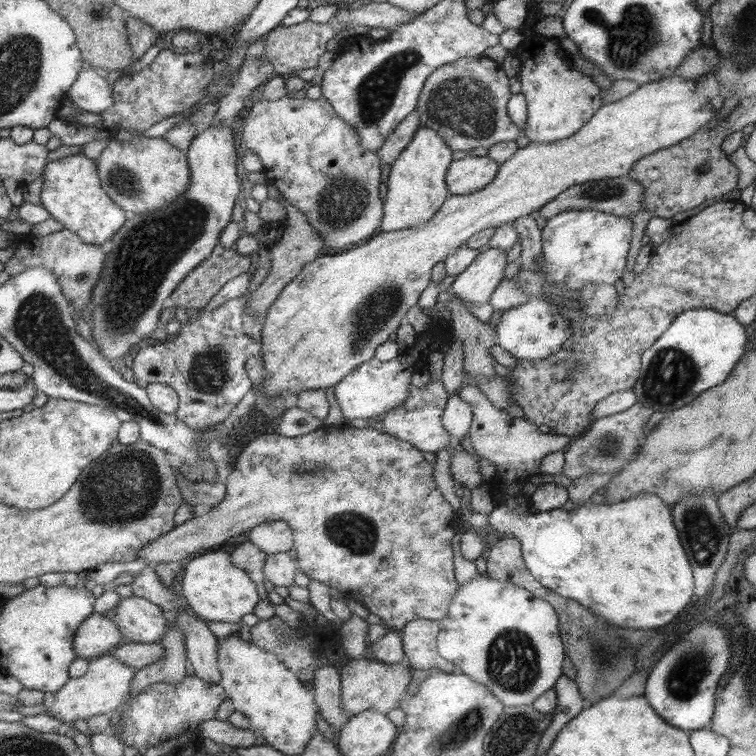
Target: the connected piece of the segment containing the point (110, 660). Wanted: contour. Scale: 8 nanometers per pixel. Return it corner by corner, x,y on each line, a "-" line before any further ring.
107,654
93,658
89,662
87,674
80,678
70,678
69,683
59,692
44,695
42,702
44,712
66,723
72,723
74,720
88,720
100,714
110,714
129,699
135,675
136,669
132,669
113,655

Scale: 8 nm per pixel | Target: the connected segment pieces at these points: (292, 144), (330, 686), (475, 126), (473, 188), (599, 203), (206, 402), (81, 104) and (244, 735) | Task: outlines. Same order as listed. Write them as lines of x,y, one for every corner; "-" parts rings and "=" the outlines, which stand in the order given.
284,96
280,100
259,99
242,128
242,140
262,162
263,174
284,199
308,218
312,230
322,236
327,253
341,252
372,238
380,231
385,202
380,198
383,163
379,153
363,146
357,129
342,119
326,97
310,100
=
335,665
318,668
313,677
313,692
316,694
316,705
320,708
322,717
336,732
340,732
342,726
352,714
344,708
341,693
341,674
=
484,54
466,56
437,68
426,79
416,110
421,127
436,129
454,151
470,153
474,148
489,149
499,142
516,141
523,136
509,116
510,96
508,76
493,59
=
468,154
463,160
454,160
448,173
448,188
452,196
469,196
488,187
500,171
489,156
=
628,176
591,180
577,187
568,188
552,203
546,204
545,207
542,207
532,216
535,218
542,216
542,218
550,219
552,216
560,214
560,212
592,209
598,212
610,213
614,216
630,216
630,218
633,218
639,210
642,210
641,204
645,203
644,193
644,186
=
246,292
241,297
228,300
212,311
204,311
200,317
194,318
194,321
182,325
180,332
172,339
142,345
140,351
131,358
125,368
130,378
142,380
142,388
146,388
144,384
160,383
175,389
180,397
180,407
175,416
196,431
206,431
219,426
220,422
228,418
230,410
242,400
242,396
252,388
244,364
250,356
260,354
264,346
264,320
262,317
252,317
246,311
248,298
250,293
=
97,70
81,71
76,82
70,87
68,102
80,110
100,114
102,110
112,106
112,87
106,75
=
216,718
205,721
200,728
201,738
209,738
224,748
246,749
261,742
261,738
251,729
235,727
226,720

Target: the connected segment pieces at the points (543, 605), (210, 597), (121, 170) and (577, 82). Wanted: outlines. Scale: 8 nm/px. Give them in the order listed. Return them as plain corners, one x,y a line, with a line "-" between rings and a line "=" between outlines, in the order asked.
478,575
478,578
458,587
449,613
438,622
438,653
456,665
456,671
485,686
505,706
532,705
538,696
557,685
562,677
564,648
560,632
560,618
548,601
537,597
529,589
510,581
=
211,551
190,560
184,568
182,592
198,618
208,622
239,624
246,614
255,612
254,606
260,602
256,584
245,570
232,564
232,556
226,551
=
122,135
114,136
98,160
98,169
106,194
130,214
140,214
158,208
165,208
180,196
184,196
188,192
190,182
192,182
188,153
181,152
177,146
169,143
163,137
141,136
130,138
=
532,19
524,24
524,39
518,48
512,50
521,62
521,93
524,94
528,120
524,135
531,143
556,142
569,139
585,127
601,106
601,88
592,81
592,77
582,73
570,64
570,55
560,45
559,38
546,39
531,30

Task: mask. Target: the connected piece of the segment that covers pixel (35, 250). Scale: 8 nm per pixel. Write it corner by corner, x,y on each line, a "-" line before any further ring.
62,229
59,235
53,235
53,236
48,236
45,238
34,238
31,235
29,236
16,236
14,239
14,244
16,244
16,254
10,259
10,262
5,264
5,270
4,272
8,272
10,273
10,278
17,276
18,274
21,274
22,272
25,272
26,270
29,270
30,268
40,268
40,267
44,267
46,269
49,269
50,272
52,272
58,280
58,284
61,285
61,289
62,292
65,293
66,297
70,297
70,307
74,307
74,312
75,309
78,309
79,311
83,312
84,308
88,308
92,306
93,304
93,292
95,290
95,288
97,288
98,286
98,282
101,282
101,276
102,273
104,271
104,262
106,262
106,254
104,254
104,252
102,252
102,250
106,250
106,248
102,248
101,246
98,245
94,245
94,244
86,244
85,241
81,240
81,237
79,237
77,235
77,233
74,232
70,232
70,229

